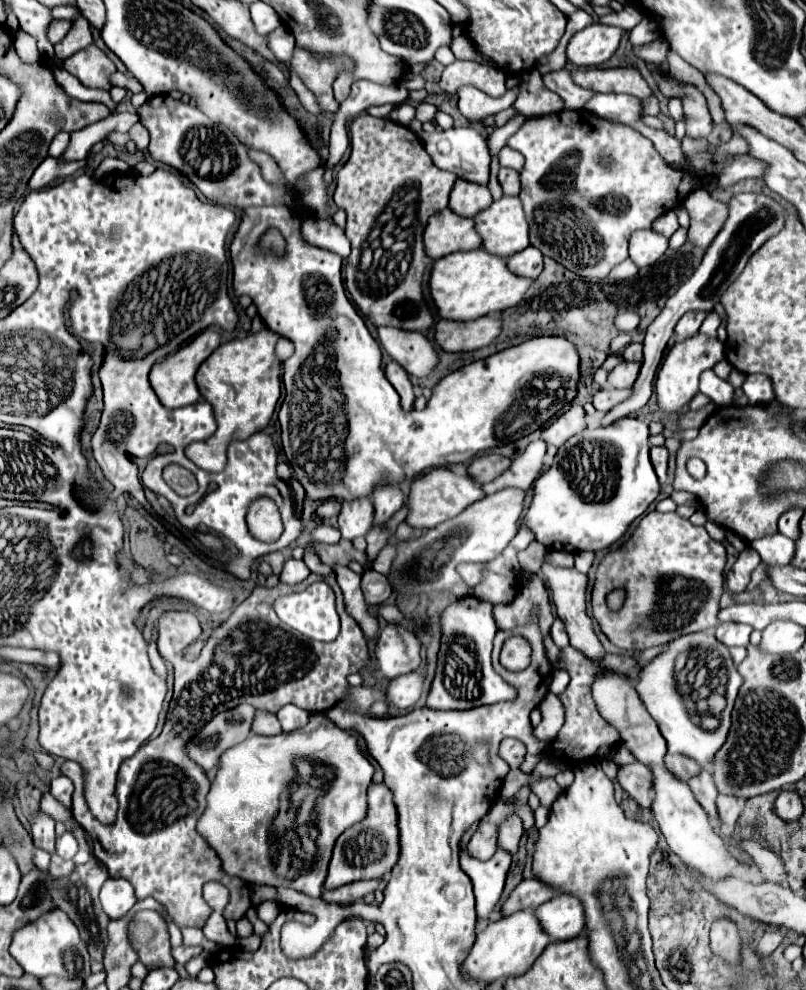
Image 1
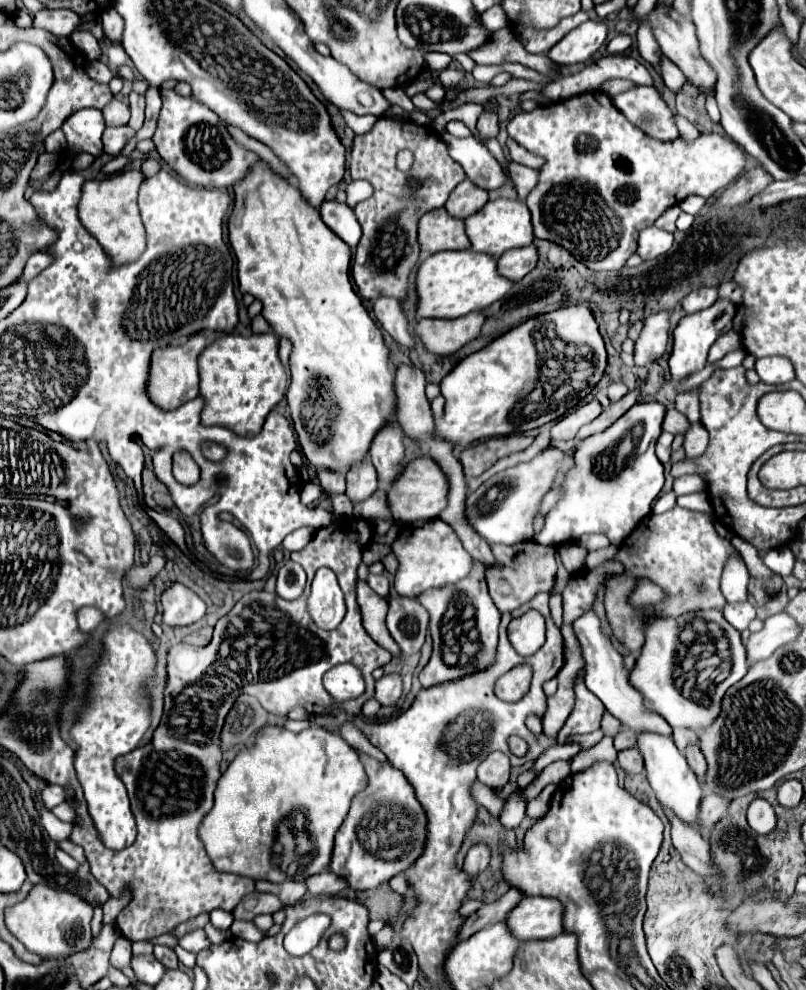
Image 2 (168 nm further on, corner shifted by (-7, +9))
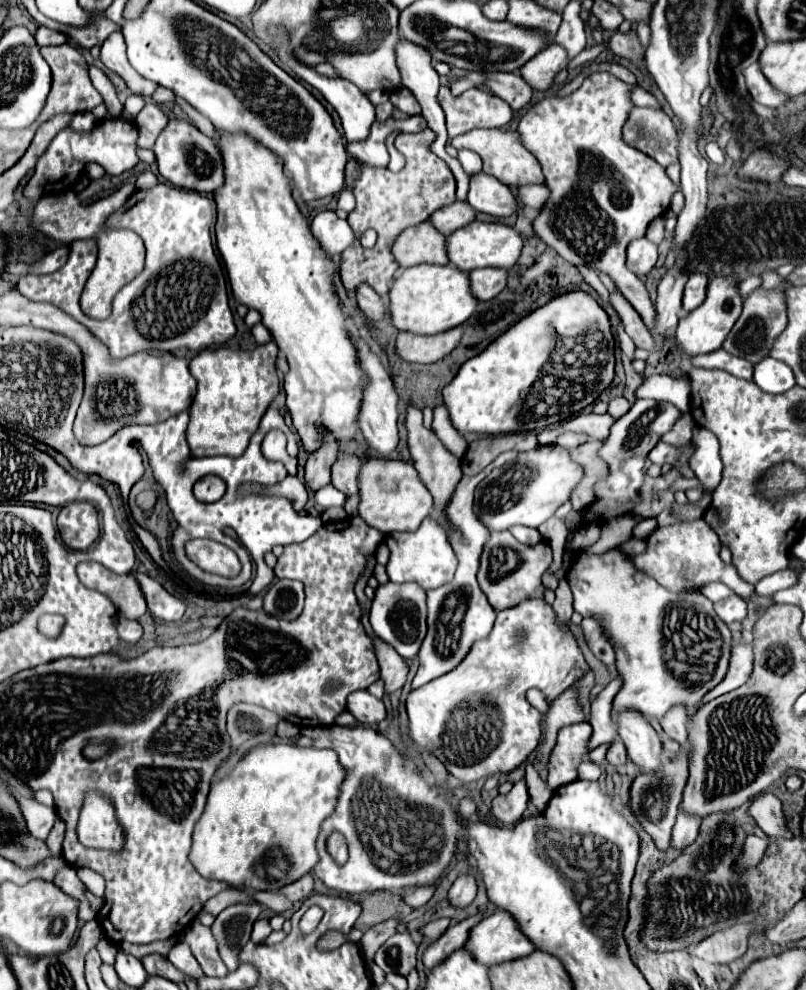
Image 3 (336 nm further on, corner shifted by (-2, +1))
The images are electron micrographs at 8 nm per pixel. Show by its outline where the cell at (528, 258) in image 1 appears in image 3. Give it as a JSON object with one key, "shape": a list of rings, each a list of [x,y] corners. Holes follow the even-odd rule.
{"shape":[[[475,269],[469,273],[471,295],[479,301],[489,301],[507,285],[507,271],[503,269]]]}

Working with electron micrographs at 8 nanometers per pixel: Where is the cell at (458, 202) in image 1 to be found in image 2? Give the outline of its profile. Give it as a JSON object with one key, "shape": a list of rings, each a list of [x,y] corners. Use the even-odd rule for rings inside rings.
{"shape":[[[464,179],[460,185],[456,185],[456,189],[452,191],[452,195],[448,197],[448,203],[444,207],[448,209],[448,213],[452,217],[466,219],[476,209],[482,209],[486,205],[486,201],[488,201],[488,191],[476,187],[470,179]]]}

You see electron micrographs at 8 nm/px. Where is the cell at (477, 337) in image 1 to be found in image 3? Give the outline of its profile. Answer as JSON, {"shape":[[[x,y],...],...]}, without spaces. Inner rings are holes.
{"shape":[[[461,327],[437,333],[437,335],[413,335],[399,333],[395,341],[395,351],[403,361],[409,363],[435,363],[449,355],[461,339]]]}

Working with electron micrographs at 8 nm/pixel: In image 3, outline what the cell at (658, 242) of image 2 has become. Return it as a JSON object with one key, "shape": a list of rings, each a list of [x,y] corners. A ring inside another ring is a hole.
{"shape":[[[635,239],[627,245],[627,269],[637,277],[645,277],[657,261],[657,245],[649,239]]]}

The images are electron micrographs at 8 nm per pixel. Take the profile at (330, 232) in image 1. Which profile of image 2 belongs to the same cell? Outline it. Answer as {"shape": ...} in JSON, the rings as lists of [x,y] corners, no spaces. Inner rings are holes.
{"shape":[[[324,201],[320,207],[320,215],[322,221],[344,241],[348,243],[352,249],[358,245],[360,237],[362,237],[362,229],[360,223],[354,217],[354,211],[346,205],[346,203],[338,203],[338,201]]]}

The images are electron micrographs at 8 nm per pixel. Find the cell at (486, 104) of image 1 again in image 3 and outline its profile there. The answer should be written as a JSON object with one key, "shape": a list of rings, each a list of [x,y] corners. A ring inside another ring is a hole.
{"shape":[[[463,149],[463,151],[459,151],[457,159],[459,159],[459,163],[461,163],[463,171],[467,173],[467,177],[477,175],[477,173],[481,171],[481,159],[479,159],[479,155],[475,155],[475,153],[471,153],[471,151]]]}

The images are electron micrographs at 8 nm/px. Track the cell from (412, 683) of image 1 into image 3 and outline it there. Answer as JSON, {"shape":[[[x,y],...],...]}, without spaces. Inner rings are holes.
{"shape":[[[355,691],[347,697],[347,707],[345,711],[349,711],[357,723],[361,725],[373,725],[373,723],[381,723],[385,719],[385,705],[381,699],[373,697],[369,691]]]}

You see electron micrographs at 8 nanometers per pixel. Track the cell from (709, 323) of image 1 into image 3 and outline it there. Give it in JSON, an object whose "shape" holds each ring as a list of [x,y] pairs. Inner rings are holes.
{"shape":[[[751,275],[747,277],[745,281],[741,281],[739,285],[739,291],[741,291],[741,297],[747,297],[753,289],[757,289],[761,285],[761,275]]]}

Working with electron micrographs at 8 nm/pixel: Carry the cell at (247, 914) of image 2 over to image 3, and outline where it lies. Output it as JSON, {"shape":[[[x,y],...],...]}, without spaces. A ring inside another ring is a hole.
{"shape":[[[231,905],[223,909],[215,923],[211,925],[213,937],[219,945],[219,955],[229,971],[235,971],[239,967],[239,953],[243,945],[251,937],[251,927],[257,921],[261,913],[261,905]]]}

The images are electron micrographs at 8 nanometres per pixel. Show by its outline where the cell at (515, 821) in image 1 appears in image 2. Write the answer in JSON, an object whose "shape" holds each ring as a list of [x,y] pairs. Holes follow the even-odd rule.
{"shape":[[[556,785],[544,787],[544,791],[542,791],[536,799],[532,799],[532,801],[528,803],[528,807],[526,807],[526,817],[530,817],[530,819],[540,819],[540,817],[544,817],[546,811],[548,811],[550,795],[554,793],[554,789],[556,789]]]}

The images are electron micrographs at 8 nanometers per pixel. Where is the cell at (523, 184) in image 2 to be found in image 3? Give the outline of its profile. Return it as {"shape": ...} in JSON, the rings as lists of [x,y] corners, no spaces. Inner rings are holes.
{"shape":[[[523,185],[517,191],[519,201],[535,211],[541,211],[549,199],[549,189],[545,185]]]}

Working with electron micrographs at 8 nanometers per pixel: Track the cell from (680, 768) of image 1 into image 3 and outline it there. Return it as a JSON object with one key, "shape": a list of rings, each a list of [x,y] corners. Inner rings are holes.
{"shape":[[[683,705],[671,707],[661,719],[659,719],[663,731],[667,737],[675,739],[677,743],[687,743],[687,713]]]}

